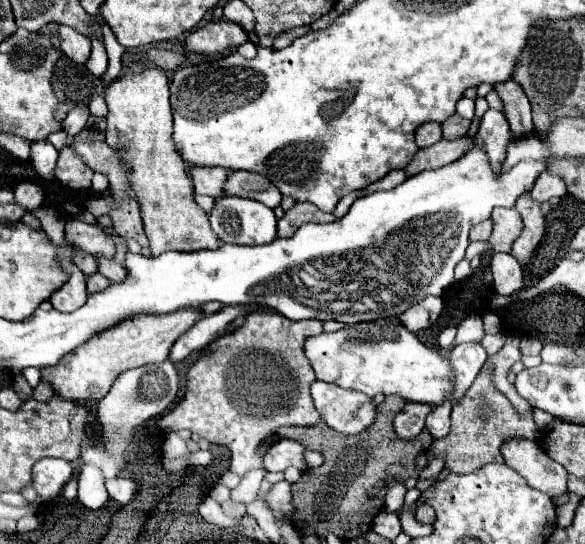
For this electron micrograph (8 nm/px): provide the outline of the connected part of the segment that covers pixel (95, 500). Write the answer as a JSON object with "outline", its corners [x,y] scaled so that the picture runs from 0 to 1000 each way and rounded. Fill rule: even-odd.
{"outline":[[[144,855],[133,877],[133,917],[150,936],[171,936],[185,921],[185,903],[178,892],[178,873],[168,858]]]}

